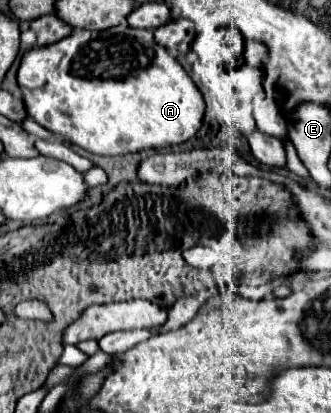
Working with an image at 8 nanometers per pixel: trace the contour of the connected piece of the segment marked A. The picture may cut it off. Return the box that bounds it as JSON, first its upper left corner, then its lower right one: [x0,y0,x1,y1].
[18,24,206,156]

